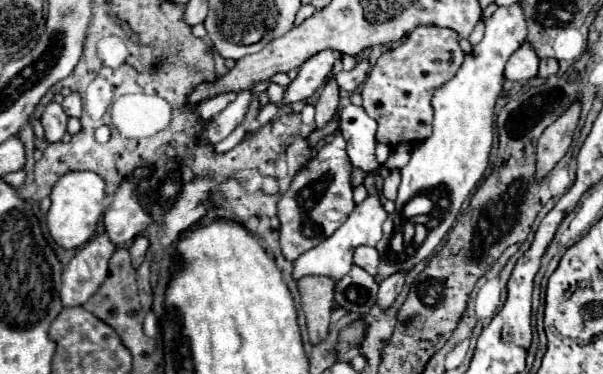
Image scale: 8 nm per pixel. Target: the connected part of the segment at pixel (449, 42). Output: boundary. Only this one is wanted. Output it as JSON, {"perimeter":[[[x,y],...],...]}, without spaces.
{"perimeter":[[[418,26],[412,32],[412,42],[408,36],[398,48],[388,50],[378,58],[360,92],[364,110],[378,122],[378,142],[396,146],[400,142],[420,142],[432,134],[432,90],[452,80],[456,70],[460,70],[464,52],[458,40],[460,36],[454,30]]]}

